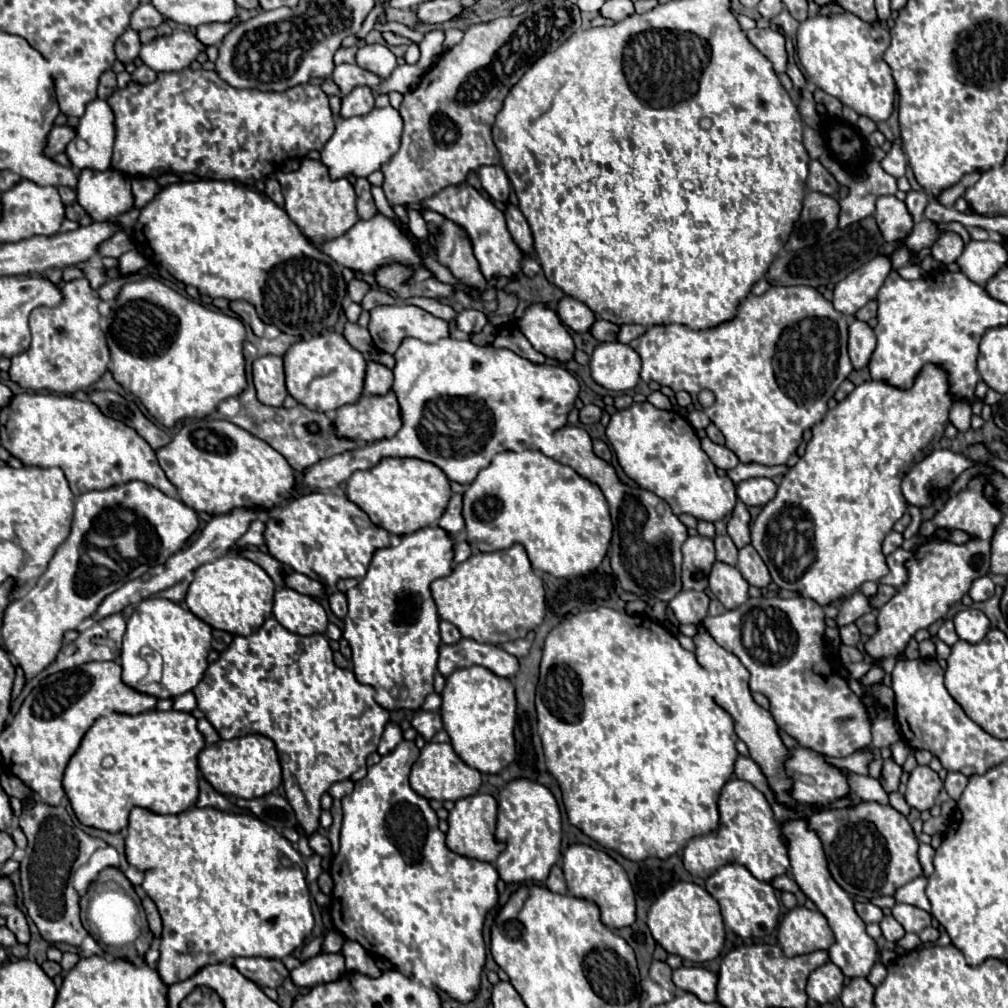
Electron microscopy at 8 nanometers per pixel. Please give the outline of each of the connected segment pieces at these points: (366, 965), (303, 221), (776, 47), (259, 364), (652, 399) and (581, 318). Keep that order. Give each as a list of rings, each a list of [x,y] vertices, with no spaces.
[[[345,942],[343,956],[347,964],[347,972],[363,972],[367,976],[379,976],[381,970],[375,966],[373,958],[367,954],[367,950],[359,942]]]
[[[303,158],[301,168],[295,172],[277,172],[273,174],[281,182],[283,198],[285,198],[285,212],[289,218],[301,228],[301,232],[307,236],[307,240],[313,246],[321,246],[327,240],[335,240],[343,236],[359,218],[355,212],[355,192],[347,178],[331,180],[327,174],[327,168],[319,160]]]
[[[753,28],[753,30],[747,30],[745,32],[747,38],[751,40],[751,44],[765,56],[771,60],[773,64],[773,70],[777,74],[785,72],[787,70],[787,52],[785,52],[785,38],[771,30],[771,28],[765,28],[765,30],[759,30],[759,28]]]
[[[261,356],[253,362],[253,384],[259,402],[267,406],[283,406],[287,396],[283,360],[279,356]]]
[[[659,390],[653,391],[648,397],[647,401],[653,404],[656,408],[662,410],[672,410],[673,406],[667,396],[662,394]]]
[[[565,296],[559,304],[557,304],[557,314],[563,320],[565,326],[569,326],[575,332],[589,332],[591,324],[595,324],[595,314],[591,312],[591,308],[587,308],[583,302]]]

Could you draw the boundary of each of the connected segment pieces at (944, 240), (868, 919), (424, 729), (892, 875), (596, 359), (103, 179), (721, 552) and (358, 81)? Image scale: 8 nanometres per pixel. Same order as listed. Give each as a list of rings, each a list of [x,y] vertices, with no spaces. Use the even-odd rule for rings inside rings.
[[[947,232],[943,234],[935,246],[931,248],[931,256],[933,260],[941,262],[941,264],[949,264],[949,262],[955,262],[963,252],[963,240],[959,234],[955,232]]]
[[[855,902],[855,910],[857,910],[857,914],[861,916],[861,920],[863,920],[865,924],[871,924],[871,922],[881,922],[881,918],[883,918],[881,908],[873,906],[871,902]]]
[[[419,710],[413,720],[411,720],[413,728],[425,738],[425,740],[431,740],[441,728],[443,728],[443,722],[441,722],[441,714],[439,712],[425,712],[425,710]]]
[[[863,802],[853,810],[819,810],[809,816],[809,826],[819,832],[829,870],[851,898],[863,896],[867,900],[877,896],[893,896],[897,888],[921,876],[917,860],[917,840],[907,818],[891,806]]]
[[[603,342],[591,356],[591,376],[607,390],[625,392],[637,386],[641,360],[639,354],[621,342]]]
[[[85,168],[79,174],[77,202],[95,222],[111,220],[133,208],[129,176],[113,168],[105,172]]]
[[[725,534],[725,536],[715,536],[713,538],[713,544],[715,544],[715,552],[717,552],[717,560],[721,562],[727,562],[731,566],[737,564],[737,548],[733,544],[733,540]]]
[[[341,64],[341,66],[335,66],[331,78],[341,88],[343,94],[349,94],[357,86],[367,86],[367,88],[375,90],[383,82],[379,76],[375,76],[373,72],[367,72],[367,70],[359,68],[357,64]]]

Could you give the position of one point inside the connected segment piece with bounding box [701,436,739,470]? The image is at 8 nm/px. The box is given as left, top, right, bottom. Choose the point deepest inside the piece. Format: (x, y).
(721, 456)

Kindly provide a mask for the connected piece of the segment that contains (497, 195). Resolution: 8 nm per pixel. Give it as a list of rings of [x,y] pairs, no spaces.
[[[483,166],[479,170],[479,178],[481,178],[483,188],[487,190],[487,194],[493,200],[501,200],[501,202],[509,200],[511,184],[509,184],[509,178],[501,166]]]

